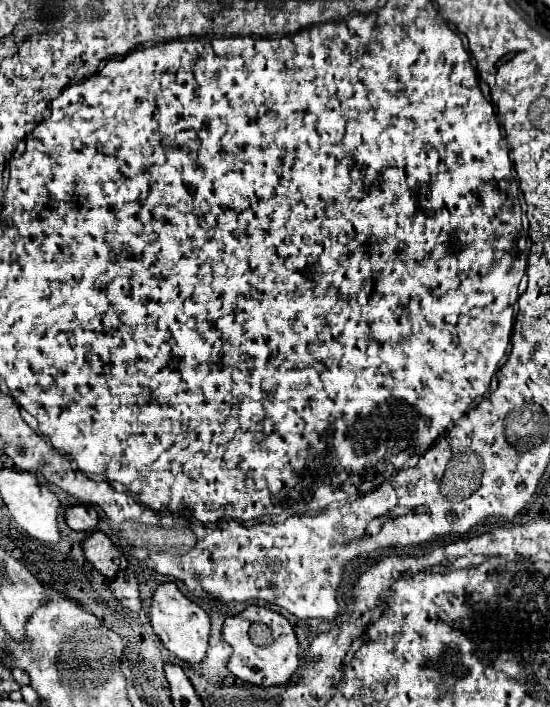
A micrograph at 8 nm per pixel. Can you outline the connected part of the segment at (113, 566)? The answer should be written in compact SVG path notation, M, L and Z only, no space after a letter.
M94 531L84 541L84 555L102 575L110 579L114 579L118 571L128 569L128 559L124 557L124 553L102 531Z

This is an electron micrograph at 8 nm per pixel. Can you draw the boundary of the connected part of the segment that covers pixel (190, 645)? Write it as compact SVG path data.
M164 583L154 591L150 607L150 623L154 627L154 633L162 639L164 647L178 659L186 663L200 663L206 657L210 637L210 617L200 605L182 595L176 583Z

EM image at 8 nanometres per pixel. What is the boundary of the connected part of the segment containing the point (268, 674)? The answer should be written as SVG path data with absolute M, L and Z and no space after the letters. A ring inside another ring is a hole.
M252 605L248 609L244 609L242 613L238 613L236 617L228 617L226 623L224 623L224 629L222 629L222 635L224 635L224 641L228 641L234 649L230 661L228 661L228 669L242 681L246 683L254 683L254 685L264 685L264 687L276 687L276 685L286 685L290 683L292 675L296 673L298 665L300 665L300 659L298 659L298 637L296 637L296 643L290 643L290 645L282 645L278 639L274 639L274 643L270 647L256 647L250 637L248 637L248 629L254 621L260 621L260 623L274 623L274 629L282 629L284 625L284 617L268 607L260 607L260 605Z

